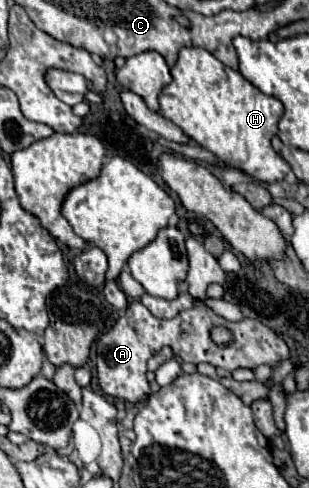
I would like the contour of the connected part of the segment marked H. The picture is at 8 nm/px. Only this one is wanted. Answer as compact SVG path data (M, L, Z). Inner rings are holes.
M200 47L182 49L170 73L172 83L160 95L160 111L166 119L182 127L190 139L212 151L226 165L244 169L244 173L258 181L276 183L290 173L290 165L270 145L284 113L284 107L276 97L264 95L244 79L240 71L226 67Z

